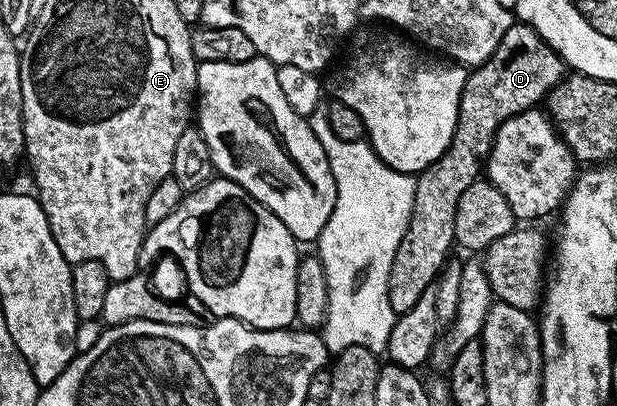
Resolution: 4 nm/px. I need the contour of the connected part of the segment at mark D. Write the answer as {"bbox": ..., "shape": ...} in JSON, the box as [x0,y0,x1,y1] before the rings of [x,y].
{"bbox":[387,22,567,314],"shape":[[[514,22],[507,34],[499,38],[499,46],[495,46],[495,54],[487,62],[472,69],[466,75],[463,94],[459,98],[459,114],[455,122],[455,134],[443,150],[443,154],[431,166],[416,173],[415,202],[411,210],[411,218],[407,230],[403,234],[403,242],[399,242],[399,250],[395,250],[395,258],[391,262],[391,274],[387,286],[387,298],[391,302],[391,310],[400,314],[411,310],[415,302],[419,302],[423,290],[434,287],[435,281],[442,273],[446,261],[455,248],[455,210],[459,206],[459,197],[463,190],[471,186],[482,175],[483,162],[489,159],[489,151],[493,145],[495,134],[507,118],[525,112],[529,108],[538,107],[548,97],[549,92],[566,75],[567,65],[558,56],[557,51],[548,44],[529,24]]]}

